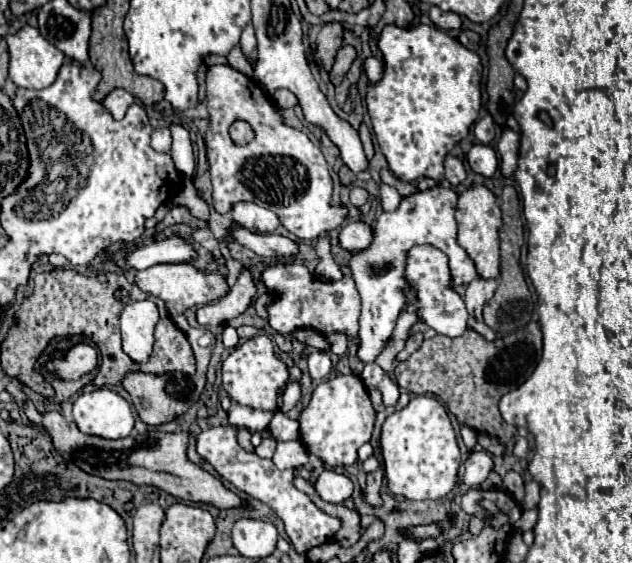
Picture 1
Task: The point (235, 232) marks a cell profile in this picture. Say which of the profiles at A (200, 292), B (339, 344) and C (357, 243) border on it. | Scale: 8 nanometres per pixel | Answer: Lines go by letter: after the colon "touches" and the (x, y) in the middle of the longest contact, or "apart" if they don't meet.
A: apart
B: apart
C: apart

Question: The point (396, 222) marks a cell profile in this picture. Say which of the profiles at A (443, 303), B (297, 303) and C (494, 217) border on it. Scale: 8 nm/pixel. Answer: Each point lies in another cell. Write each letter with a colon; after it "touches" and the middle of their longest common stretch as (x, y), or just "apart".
A: touches (434, 247)
B: touches (361, 305)
C: touches (457, 235)

